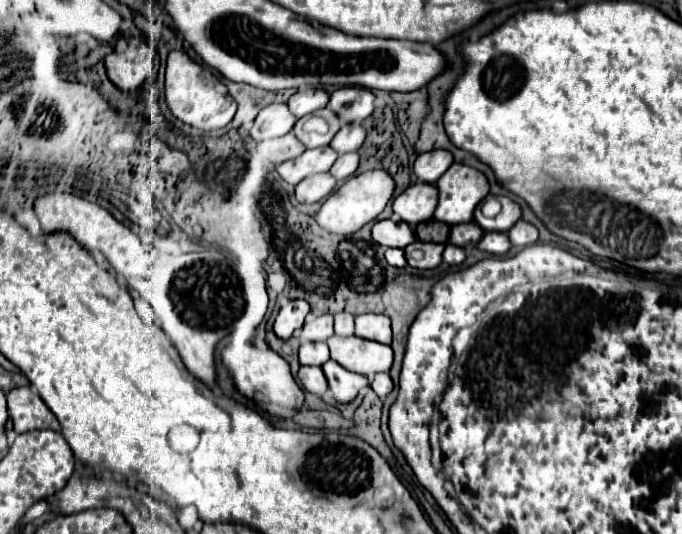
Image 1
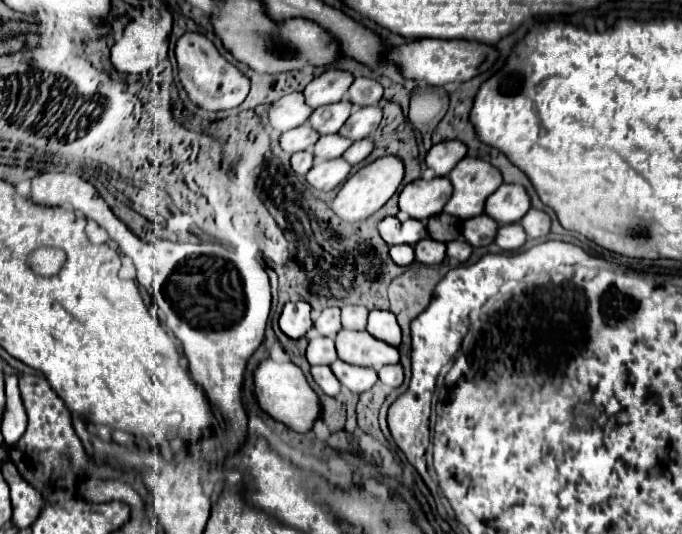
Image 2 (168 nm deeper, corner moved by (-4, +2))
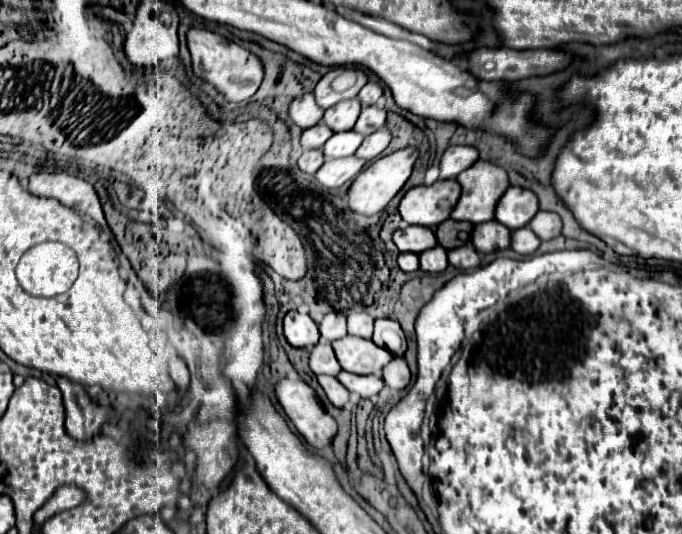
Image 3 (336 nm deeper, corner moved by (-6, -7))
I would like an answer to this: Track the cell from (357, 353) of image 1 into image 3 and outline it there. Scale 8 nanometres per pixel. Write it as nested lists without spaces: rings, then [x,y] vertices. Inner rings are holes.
[[[346,335],[332,343],[336,359],[344,371],[356,375],[380,375],[382,367],[392,359],[388,349],[374,345],[368,339]]]

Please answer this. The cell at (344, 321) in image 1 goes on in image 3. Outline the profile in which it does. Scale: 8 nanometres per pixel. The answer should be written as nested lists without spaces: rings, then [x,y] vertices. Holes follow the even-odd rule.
[[[350,313],[348,315],[348,333],[364,339],[372,339],[374,319],[368,313]]]

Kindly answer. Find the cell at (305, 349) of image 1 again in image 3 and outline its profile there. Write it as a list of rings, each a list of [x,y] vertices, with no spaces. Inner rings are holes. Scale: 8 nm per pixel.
[[[318,343],[316,347],[310,349],[310,369],[316,375],[320,375],[320,373],[338,375],[342,371],[330,343]]]

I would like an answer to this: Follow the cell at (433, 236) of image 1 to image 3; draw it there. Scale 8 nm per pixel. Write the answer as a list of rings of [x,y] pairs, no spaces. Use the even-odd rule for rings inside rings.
[[[448,219],[436,227],[436,237],[444,249],[456,249],[456,247],[462,247],[470,241],[472,229],[474,229],[472,223]]]

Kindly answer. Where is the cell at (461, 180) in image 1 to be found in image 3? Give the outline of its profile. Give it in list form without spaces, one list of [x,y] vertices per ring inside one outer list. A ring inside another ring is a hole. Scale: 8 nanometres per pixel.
[[[480,159],[456,179],[462,185],[462,197],[458,199],[450,217],[454,221],[468,221],[474,225],[494,219],[496,203],[510,187],[506,171]]]

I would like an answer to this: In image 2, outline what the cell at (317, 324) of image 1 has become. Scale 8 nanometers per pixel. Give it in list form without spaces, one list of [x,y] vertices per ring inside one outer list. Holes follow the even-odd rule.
[[[326,308],[322,310],[322,314],[316,318],[314,328],[318,334],[334,338],[340,332],[340,308]]]

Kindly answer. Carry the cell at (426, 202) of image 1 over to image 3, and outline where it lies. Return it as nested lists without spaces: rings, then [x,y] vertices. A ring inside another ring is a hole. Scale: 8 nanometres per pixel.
[[[446,179],[432,185],[412,187],[400,201],[400,215],[408,225],[438,227],[446,221],[458,203],[460,185],[456,179]]]

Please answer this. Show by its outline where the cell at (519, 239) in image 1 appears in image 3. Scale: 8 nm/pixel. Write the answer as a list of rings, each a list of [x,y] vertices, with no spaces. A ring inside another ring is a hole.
[[[538,211],[534,215],[534,221],[530,221],[528,225],[542,241],[548,241],[548,239],[554,239],[560,235],[562,231],[562,221],[556,213],[552,211]]]

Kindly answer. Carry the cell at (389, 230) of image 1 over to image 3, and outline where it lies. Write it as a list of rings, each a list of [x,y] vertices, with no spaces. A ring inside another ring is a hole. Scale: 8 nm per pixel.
[[[414,225],[398,229],[394,233],[394,243],[398,245],[400,251],[410,251],[410,253],[424,253],[426,249],[438,245],[436,235],[430,227],[414,227]]]

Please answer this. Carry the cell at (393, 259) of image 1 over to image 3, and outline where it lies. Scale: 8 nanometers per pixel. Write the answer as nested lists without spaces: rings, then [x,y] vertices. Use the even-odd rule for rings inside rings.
[[[400,253],[398,255],[398,265],[402,271],[416,271],[418,269],[418,255],[416,253]]]

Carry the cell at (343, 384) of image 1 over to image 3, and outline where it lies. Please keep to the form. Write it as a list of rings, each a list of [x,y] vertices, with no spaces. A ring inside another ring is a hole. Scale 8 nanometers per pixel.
[[[340,371],[338,373],[338,381],[350,391],[350,393],[356,393],[364,399],[372,397],[372,395],[378,395],[380,389],[384,387],[384,381],[376,375],[354,375],[354,373],[348,373],[348,371]]]

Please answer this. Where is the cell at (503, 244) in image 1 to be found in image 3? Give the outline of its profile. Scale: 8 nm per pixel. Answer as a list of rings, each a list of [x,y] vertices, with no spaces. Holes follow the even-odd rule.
[[[522,227],[522,229],[516,229],[516,231],[512,231],[512,249],[514,251],[518,251],[520,255],[532,255],[536,249],[538,249],[538,245],[540,245],[542,241],[536,237],[536,233],[534,231],[530,231],[528,227]]]

